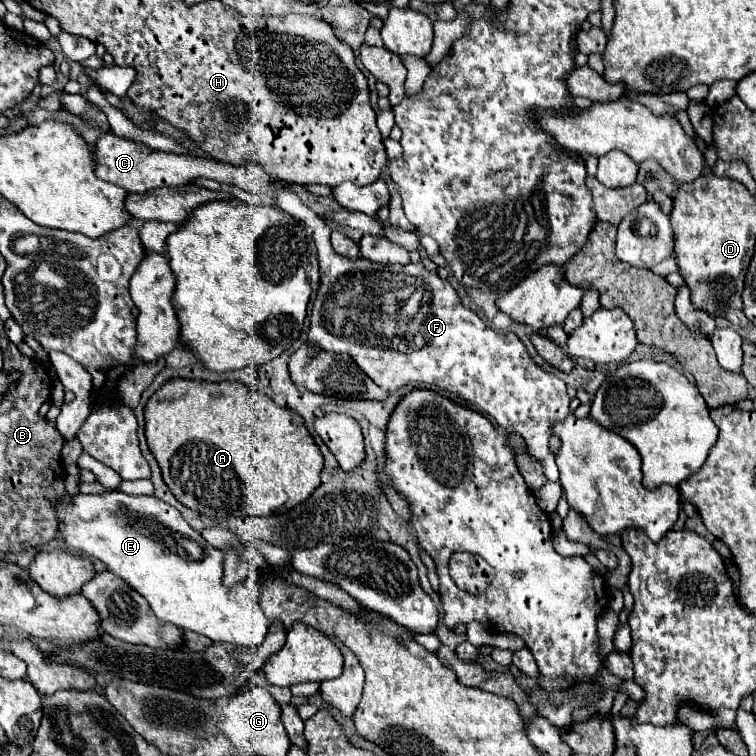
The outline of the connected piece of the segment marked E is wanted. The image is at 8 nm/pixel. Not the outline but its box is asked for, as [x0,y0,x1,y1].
[57,490,269,646]

